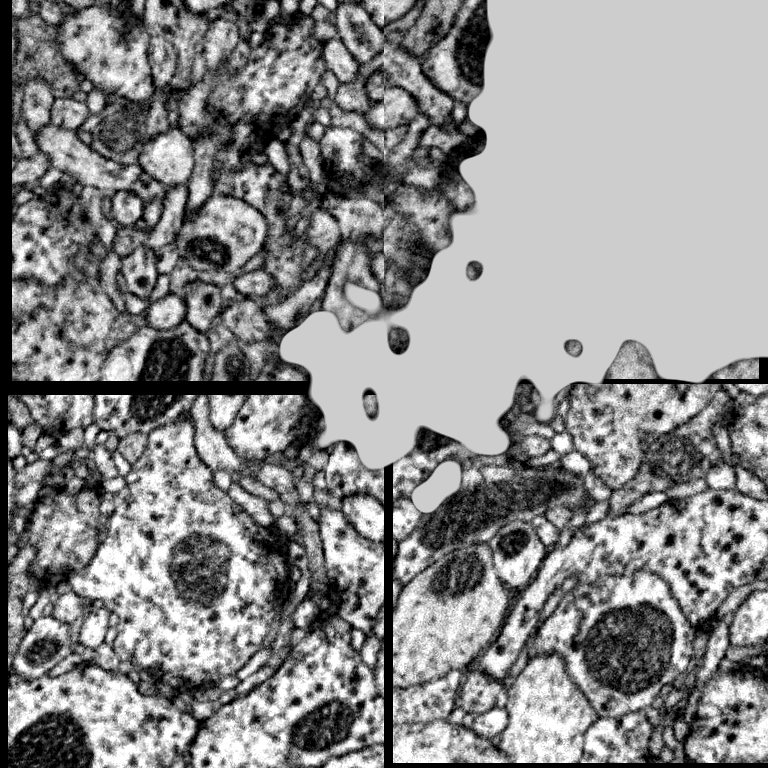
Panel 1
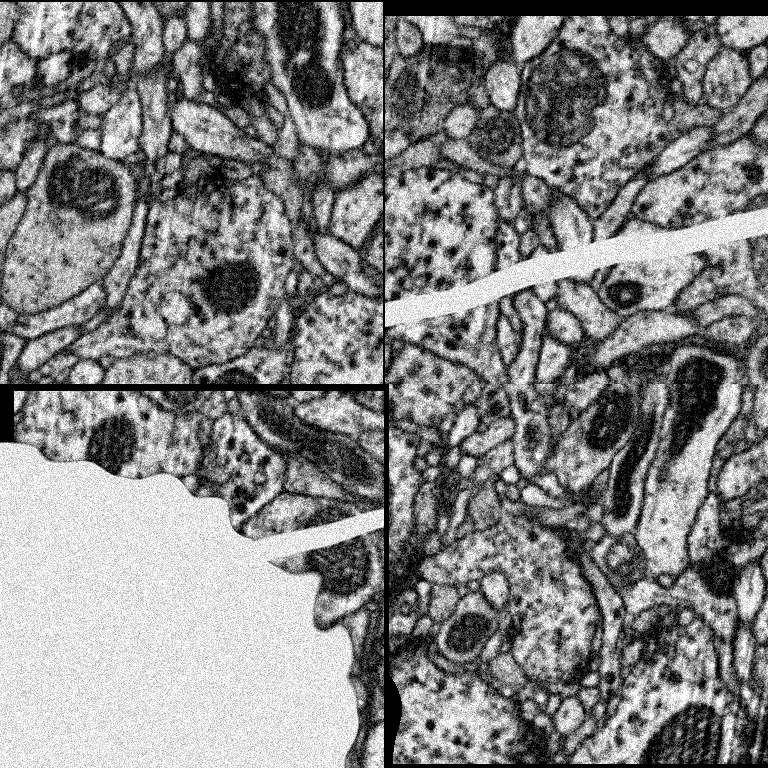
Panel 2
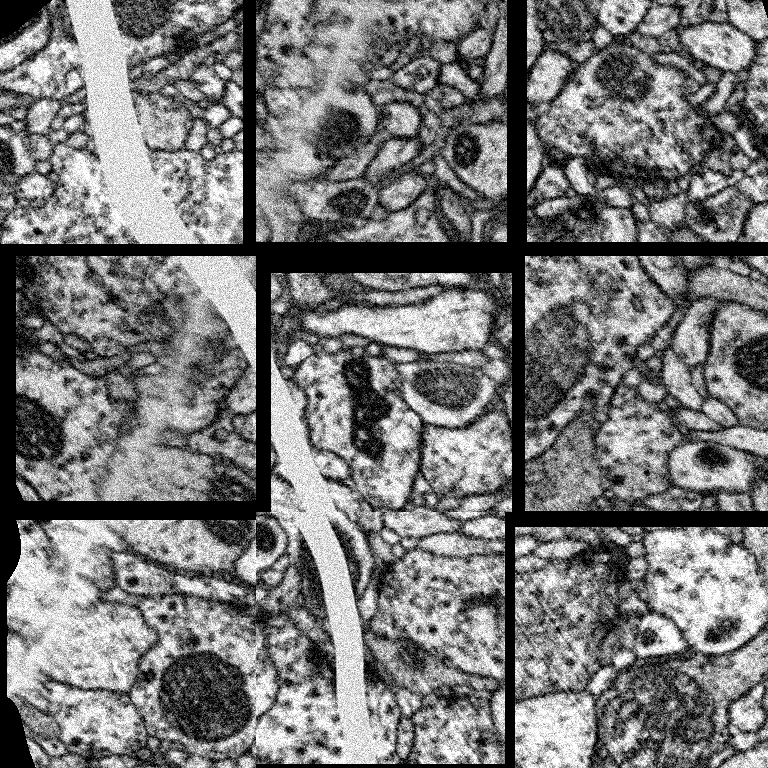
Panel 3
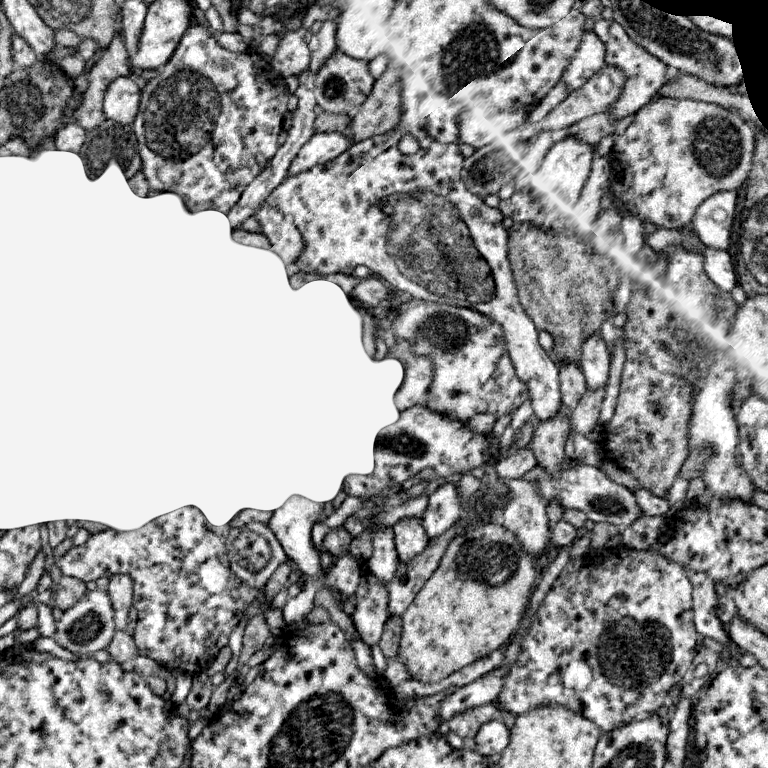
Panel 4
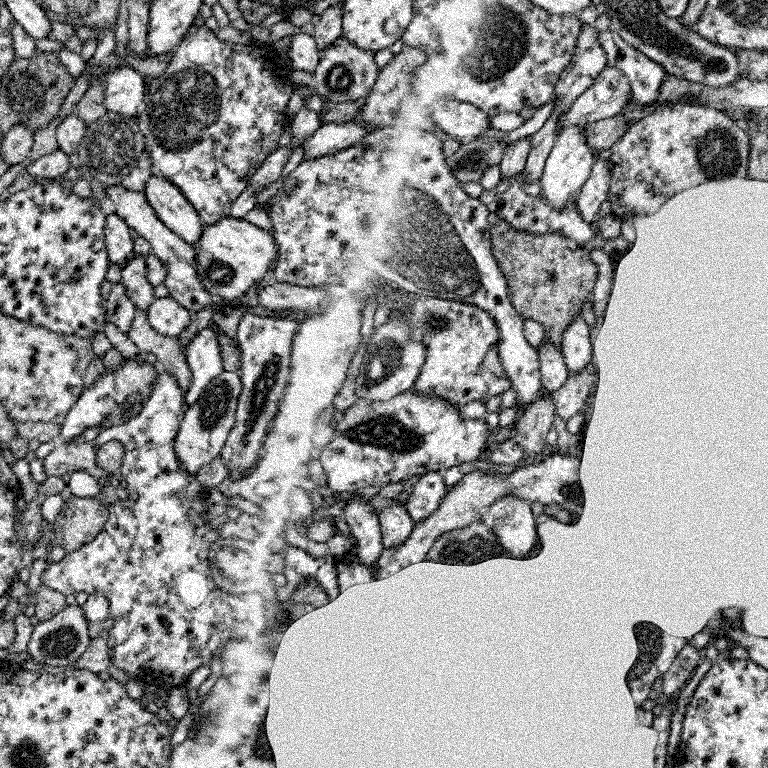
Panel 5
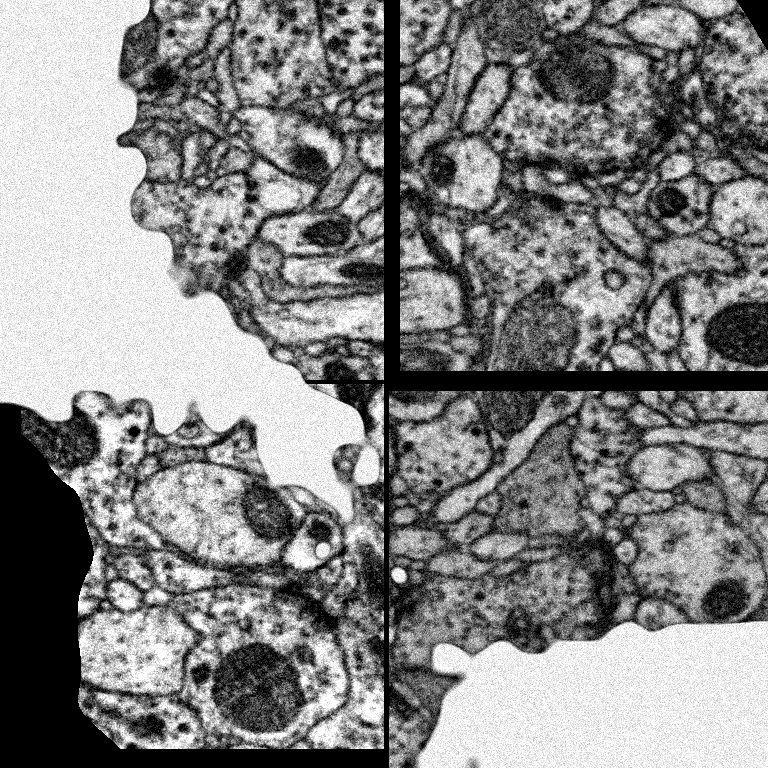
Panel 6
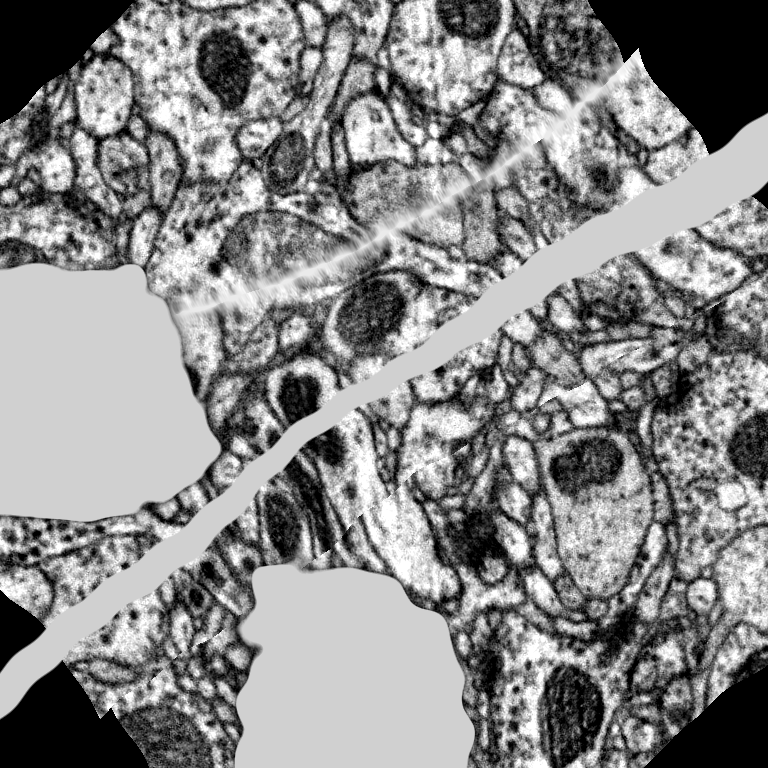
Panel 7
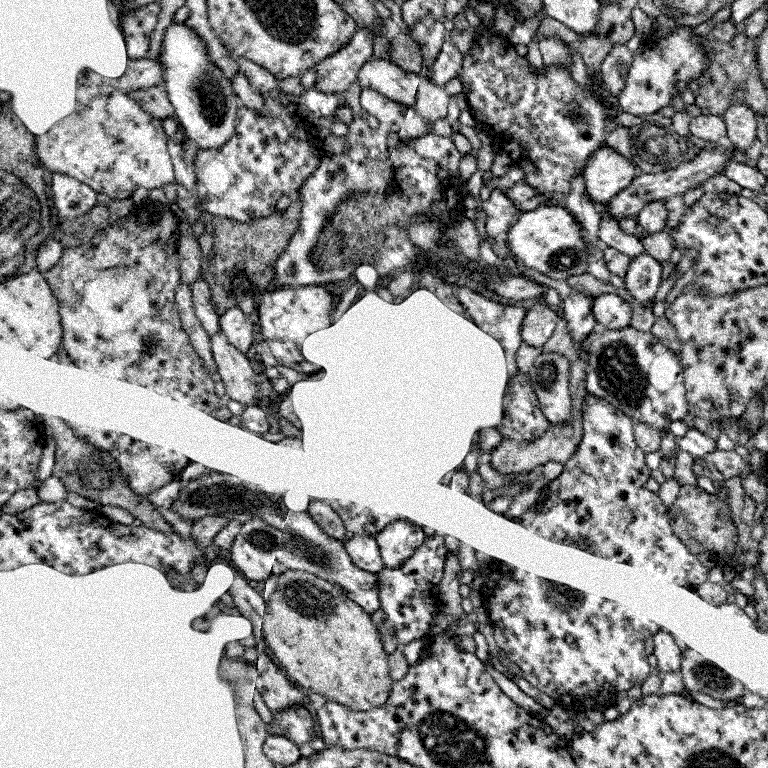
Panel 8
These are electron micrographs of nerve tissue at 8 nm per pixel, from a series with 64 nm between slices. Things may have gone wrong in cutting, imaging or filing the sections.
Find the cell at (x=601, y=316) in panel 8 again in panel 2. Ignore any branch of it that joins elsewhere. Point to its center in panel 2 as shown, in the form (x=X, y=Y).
(x=561, y=324)

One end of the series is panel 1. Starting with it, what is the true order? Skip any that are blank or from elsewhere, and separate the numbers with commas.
1, 8, 3, 6, 5, 4, 7, 2

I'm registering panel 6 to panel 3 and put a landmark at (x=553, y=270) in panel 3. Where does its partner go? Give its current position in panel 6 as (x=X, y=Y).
(x=527, y=259)

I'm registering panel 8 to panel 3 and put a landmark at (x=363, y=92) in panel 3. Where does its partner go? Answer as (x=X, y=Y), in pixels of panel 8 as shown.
(x=646, y=336)

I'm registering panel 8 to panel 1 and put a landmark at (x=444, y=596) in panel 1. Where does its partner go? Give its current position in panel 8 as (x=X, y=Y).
(x=326, y=621)

